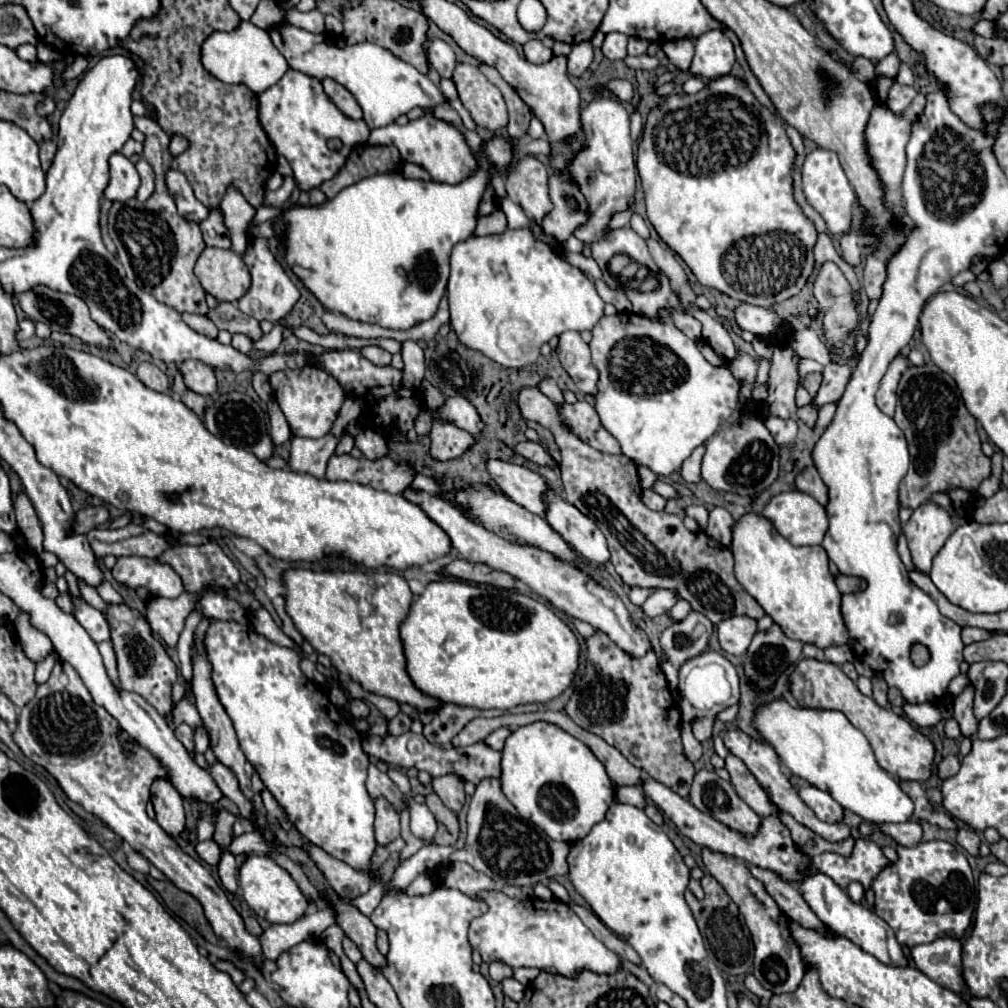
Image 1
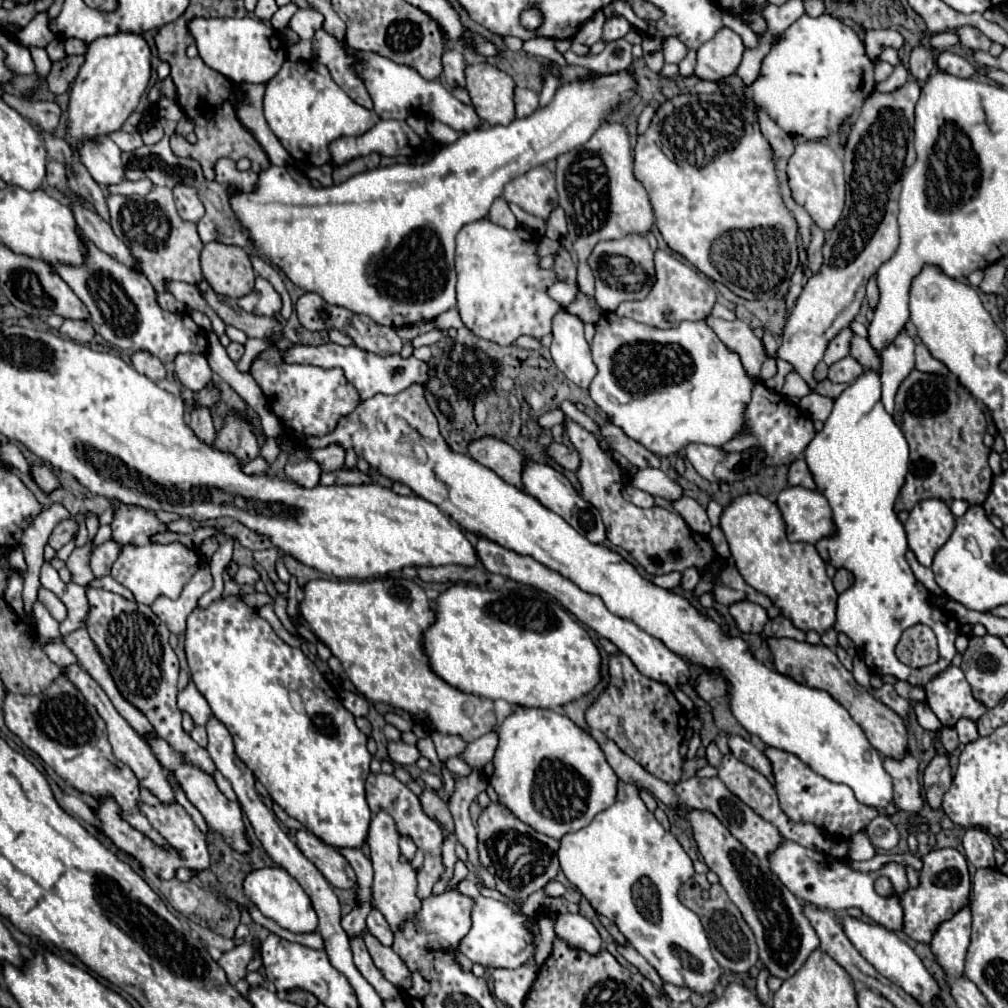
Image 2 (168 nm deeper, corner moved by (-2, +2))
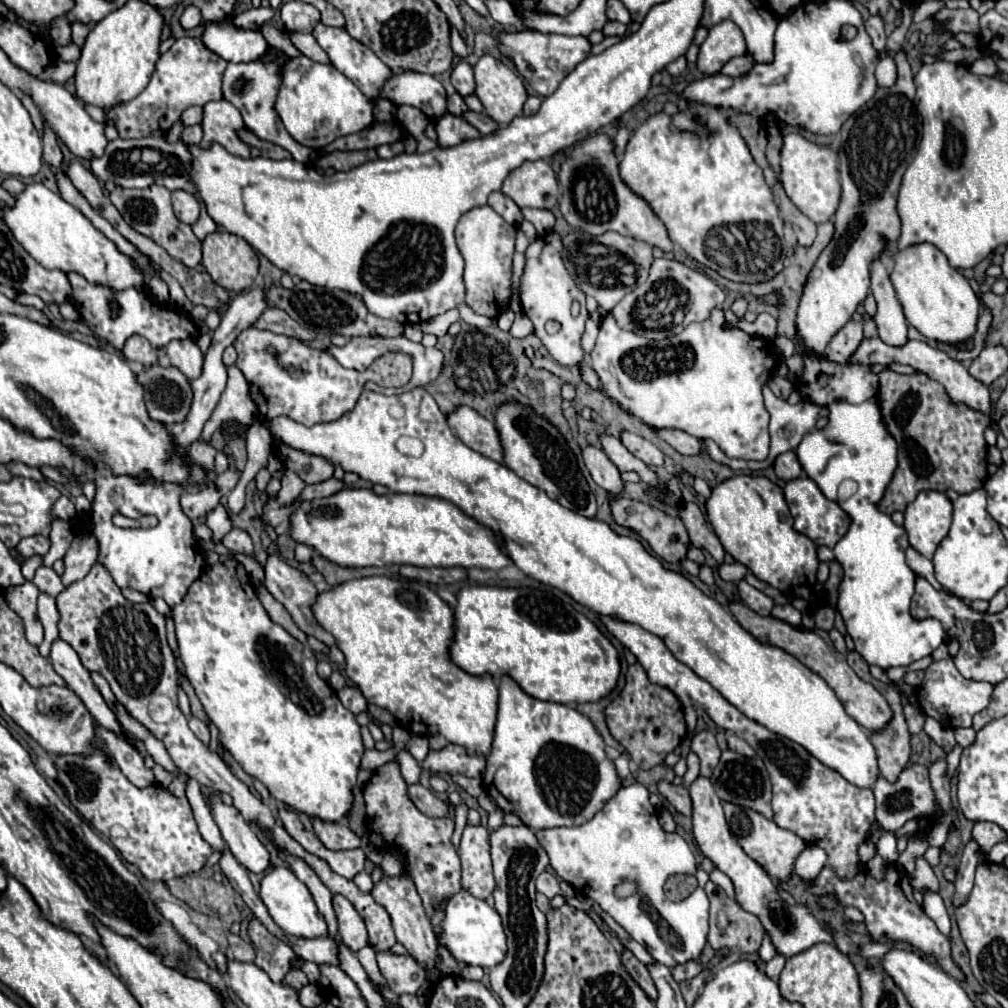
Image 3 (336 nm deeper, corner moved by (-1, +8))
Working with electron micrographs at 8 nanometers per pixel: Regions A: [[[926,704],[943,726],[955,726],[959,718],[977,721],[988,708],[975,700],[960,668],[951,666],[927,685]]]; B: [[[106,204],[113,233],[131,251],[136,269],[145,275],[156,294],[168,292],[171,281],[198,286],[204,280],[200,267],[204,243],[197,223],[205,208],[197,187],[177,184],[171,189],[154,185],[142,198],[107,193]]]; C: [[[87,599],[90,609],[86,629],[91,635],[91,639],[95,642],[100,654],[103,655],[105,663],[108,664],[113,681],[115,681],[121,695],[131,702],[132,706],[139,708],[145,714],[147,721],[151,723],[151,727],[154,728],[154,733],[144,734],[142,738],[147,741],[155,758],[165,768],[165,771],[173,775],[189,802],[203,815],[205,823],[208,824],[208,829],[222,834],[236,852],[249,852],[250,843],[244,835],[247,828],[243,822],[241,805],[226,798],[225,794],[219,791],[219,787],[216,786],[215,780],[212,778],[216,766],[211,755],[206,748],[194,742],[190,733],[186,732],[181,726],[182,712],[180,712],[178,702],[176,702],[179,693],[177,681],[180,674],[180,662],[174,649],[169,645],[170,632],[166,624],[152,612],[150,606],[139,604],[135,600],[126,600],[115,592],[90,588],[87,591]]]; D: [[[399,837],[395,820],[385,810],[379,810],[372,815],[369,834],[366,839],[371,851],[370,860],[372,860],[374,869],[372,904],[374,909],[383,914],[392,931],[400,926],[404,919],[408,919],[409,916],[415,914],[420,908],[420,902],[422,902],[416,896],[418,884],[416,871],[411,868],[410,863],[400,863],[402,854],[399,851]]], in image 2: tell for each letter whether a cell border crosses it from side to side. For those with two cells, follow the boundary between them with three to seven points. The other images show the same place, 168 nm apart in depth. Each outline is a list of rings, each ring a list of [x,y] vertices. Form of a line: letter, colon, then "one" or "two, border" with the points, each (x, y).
A: one
B: two, border (172, 188), (177, 212), (184, 219), (196, 223)
C: two, border (154, 733), (163, 737), (188, 761), (198, 765), (211, 775)
D: one

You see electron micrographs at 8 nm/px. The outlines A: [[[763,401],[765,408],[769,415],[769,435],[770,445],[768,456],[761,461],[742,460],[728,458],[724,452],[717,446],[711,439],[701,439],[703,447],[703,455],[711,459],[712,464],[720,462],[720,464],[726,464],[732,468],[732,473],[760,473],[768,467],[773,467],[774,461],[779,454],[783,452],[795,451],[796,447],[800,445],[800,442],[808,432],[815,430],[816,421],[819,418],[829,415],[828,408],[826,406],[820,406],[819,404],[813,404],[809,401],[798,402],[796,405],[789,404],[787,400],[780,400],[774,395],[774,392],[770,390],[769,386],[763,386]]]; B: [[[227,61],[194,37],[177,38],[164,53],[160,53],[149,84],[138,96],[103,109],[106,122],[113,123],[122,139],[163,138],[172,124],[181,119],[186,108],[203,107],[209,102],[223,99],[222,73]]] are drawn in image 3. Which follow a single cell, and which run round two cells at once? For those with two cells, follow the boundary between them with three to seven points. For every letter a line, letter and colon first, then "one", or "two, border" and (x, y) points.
A: one
B: one

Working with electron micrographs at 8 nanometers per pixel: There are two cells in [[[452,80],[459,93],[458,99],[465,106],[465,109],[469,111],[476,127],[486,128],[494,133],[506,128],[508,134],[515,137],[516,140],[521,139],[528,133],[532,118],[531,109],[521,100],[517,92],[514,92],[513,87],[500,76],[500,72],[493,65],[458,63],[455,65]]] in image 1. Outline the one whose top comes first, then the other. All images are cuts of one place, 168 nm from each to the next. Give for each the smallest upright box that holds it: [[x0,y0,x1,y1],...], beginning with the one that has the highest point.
[[452,63,508,132],[478,63,532,140]]

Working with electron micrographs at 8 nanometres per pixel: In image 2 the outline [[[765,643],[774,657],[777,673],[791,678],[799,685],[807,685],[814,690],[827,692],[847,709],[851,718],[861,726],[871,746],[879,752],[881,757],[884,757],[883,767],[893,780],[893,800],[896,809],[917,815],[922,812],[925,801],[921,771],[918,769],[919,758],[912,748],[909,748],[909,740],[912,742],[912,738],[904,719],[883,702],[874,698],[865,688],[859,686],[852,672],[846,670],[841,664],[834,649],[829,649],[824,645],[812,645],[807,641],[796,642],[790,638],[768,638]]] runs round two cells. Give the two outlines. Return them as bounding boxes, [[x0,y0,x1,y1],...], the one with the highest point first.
[[766,638,912,761],[883,752,924,814]]

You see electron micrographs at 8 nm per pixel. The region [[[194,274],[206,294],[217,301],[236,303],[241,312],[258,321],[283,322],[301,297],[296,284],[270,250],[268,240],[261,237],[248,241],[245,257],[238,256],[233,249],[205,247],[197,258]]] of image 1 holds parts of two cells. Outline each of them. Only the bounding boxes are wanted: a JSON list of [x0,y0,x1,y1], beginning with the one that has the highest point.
[[236,237,301,324],[194,247,250,303]]

